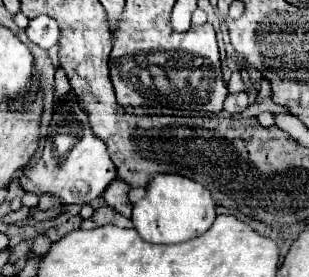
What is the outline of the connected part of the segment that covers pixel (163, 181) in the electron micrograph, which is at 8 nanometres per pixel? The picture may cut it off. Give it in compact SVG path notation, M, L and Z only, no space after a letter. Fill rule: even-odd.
M157 174L145 196L133 204L133 226L143 240L153 244L179 244L205 234L215 220L215 200L211 190L187 176Z

